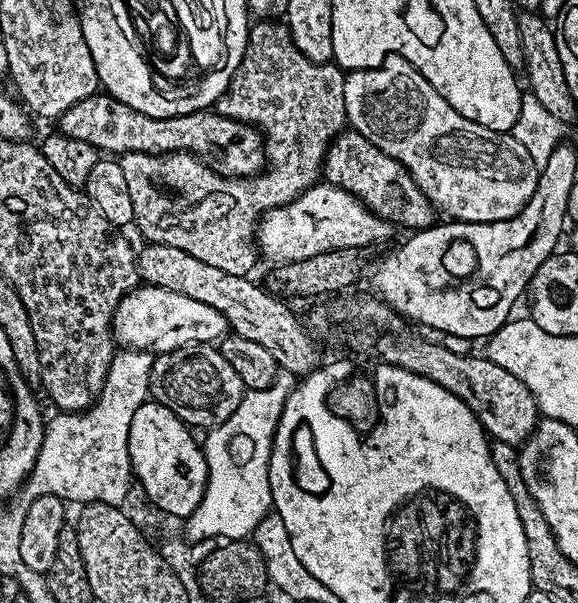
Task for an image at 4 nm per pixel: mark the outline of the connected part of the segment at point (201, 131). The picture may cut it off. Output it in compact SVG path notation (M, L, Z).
M95 92L72 104L68 112L56 119L56 126L66 137L92 144L106 156L121 156L132 152L192 154L195 158L209 160L215 172L226 178L253 178L255 174L263 173L268 162L266 144L258 127L225 118L213 109L197 110L171 118L153 118L128 108L128 104L105 92Z

